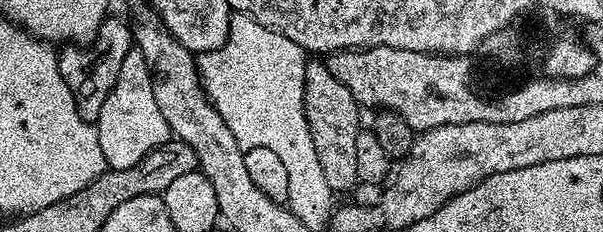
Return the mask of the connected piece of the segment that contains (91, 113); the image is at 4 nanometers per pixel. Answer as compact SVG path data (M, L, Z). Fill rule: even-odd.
M109 16L101 24L97 36L90 44L67 44L58 51L59 67L65 84L69 84L69 92L73 92L73 100L79 115L89 123L98 123L101 104L109 96L113 84L117 84L117 72L121 72L121 64L125 55L133 48L133 31L126 21Z

